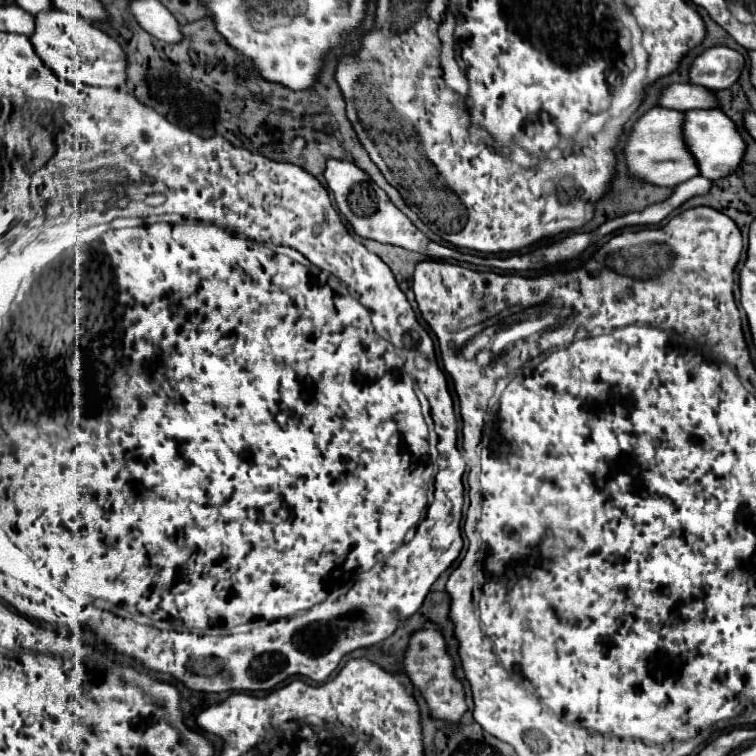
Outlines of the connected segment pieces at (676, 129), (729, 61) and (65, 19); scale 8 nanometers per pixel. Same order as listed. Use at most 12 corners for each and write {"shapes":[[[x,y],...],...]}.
{"shapes":[[[655,107],[625,147],[631,173],[659,187],[699,175],[685,113]],[[729,47],[703,51],[689,79],[711,91],[731,87],[745,65]],[[35,15],[31,43],[75,87],[123,87],[127,53],[83,17]]]}

